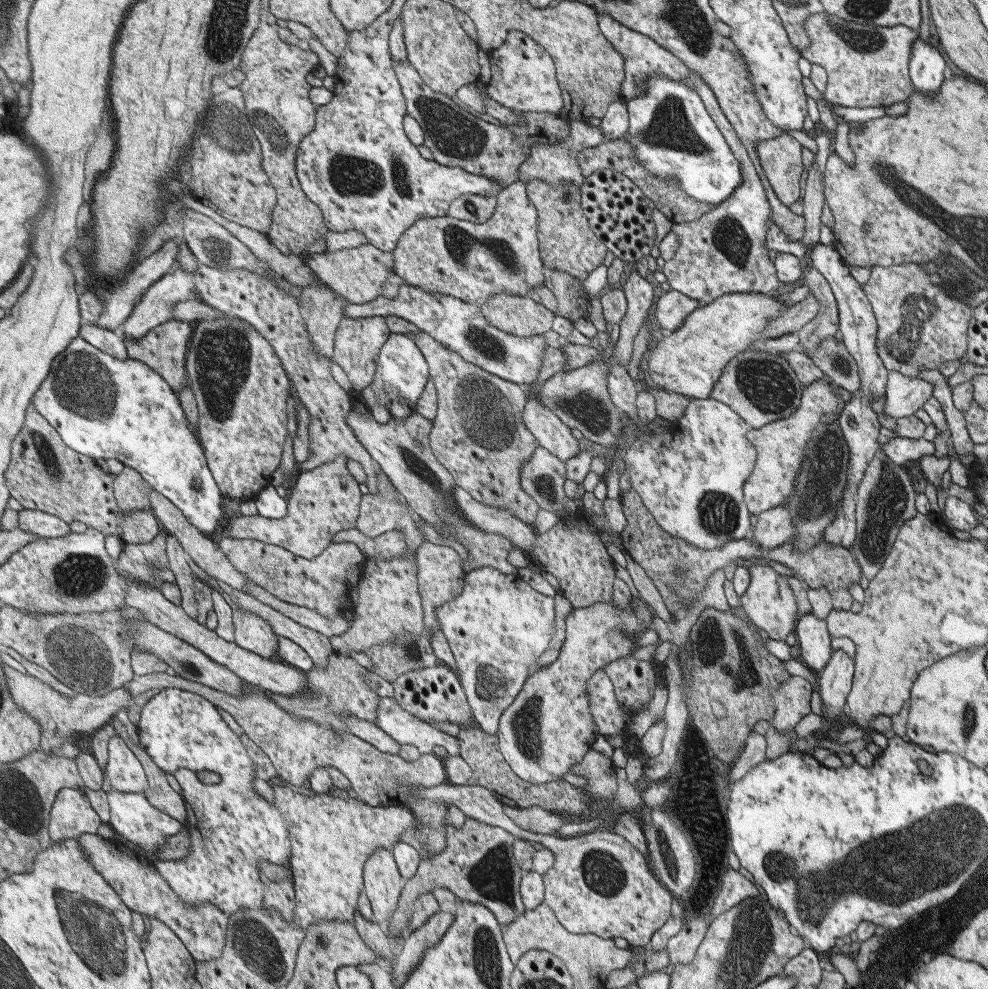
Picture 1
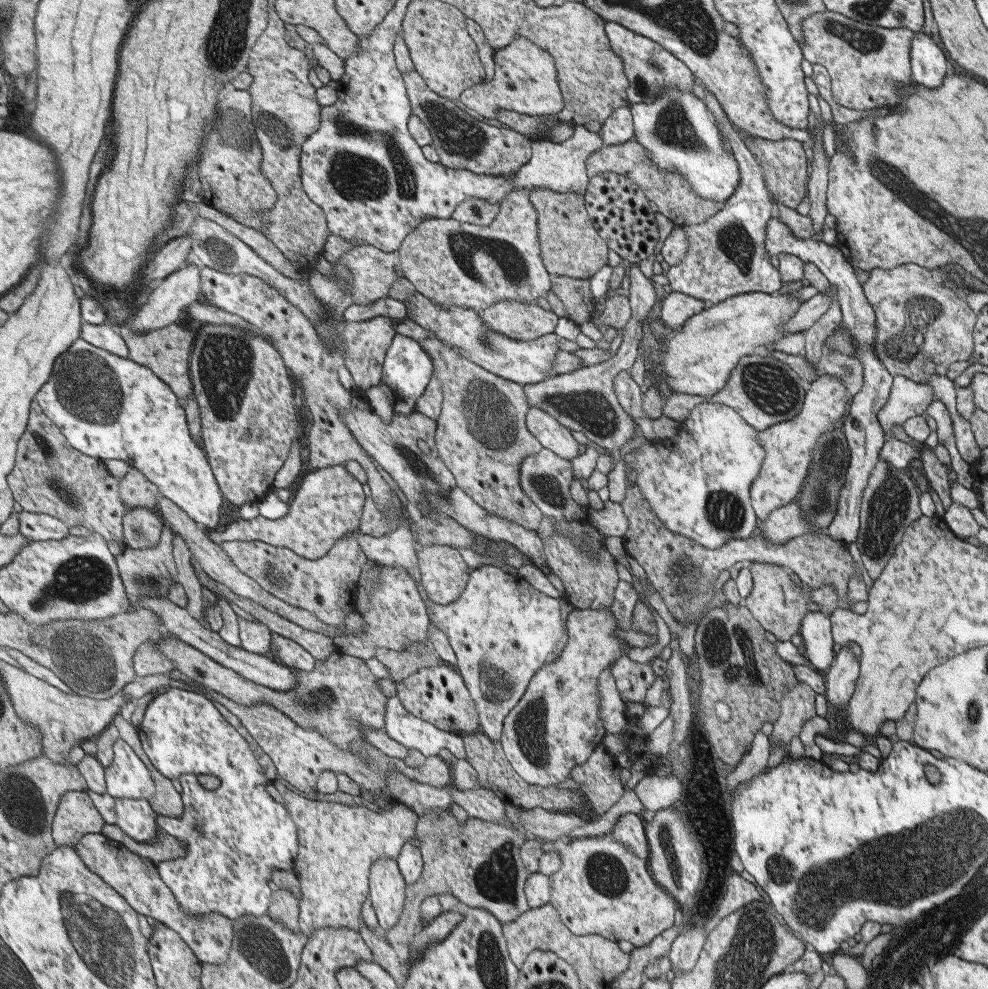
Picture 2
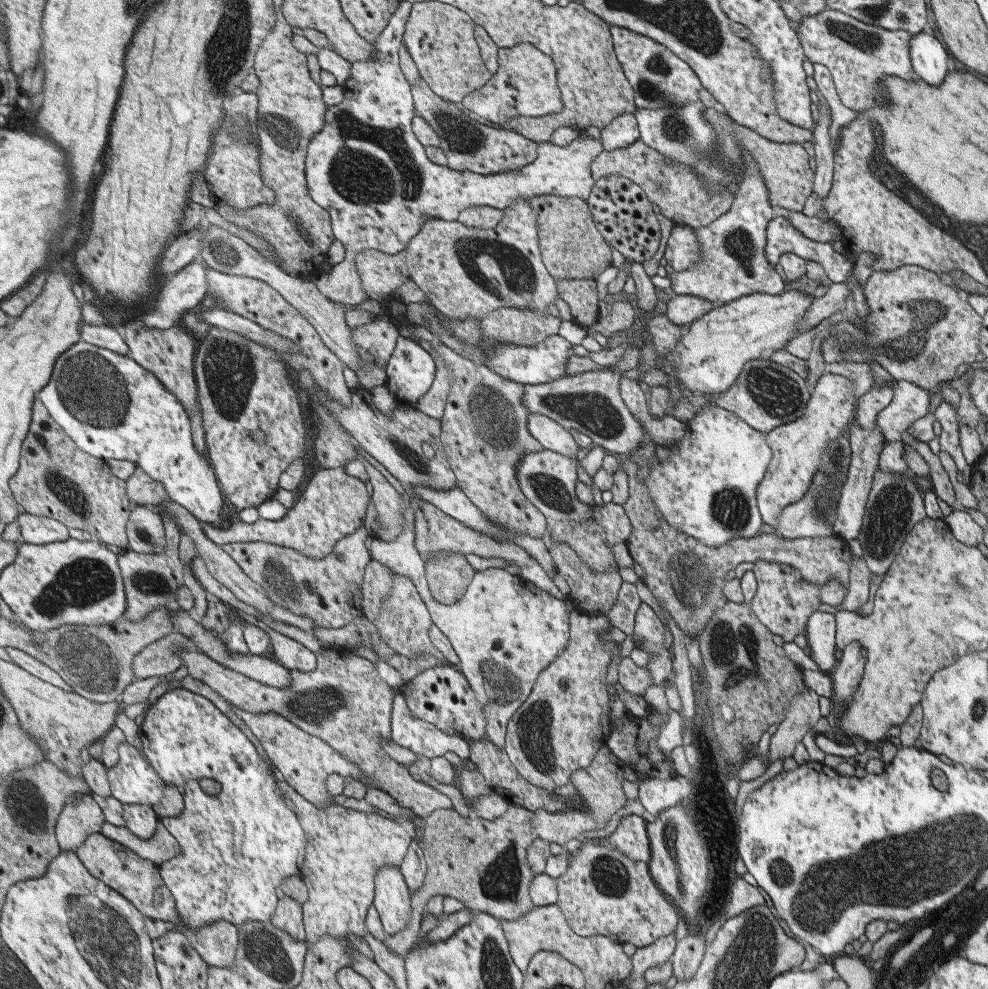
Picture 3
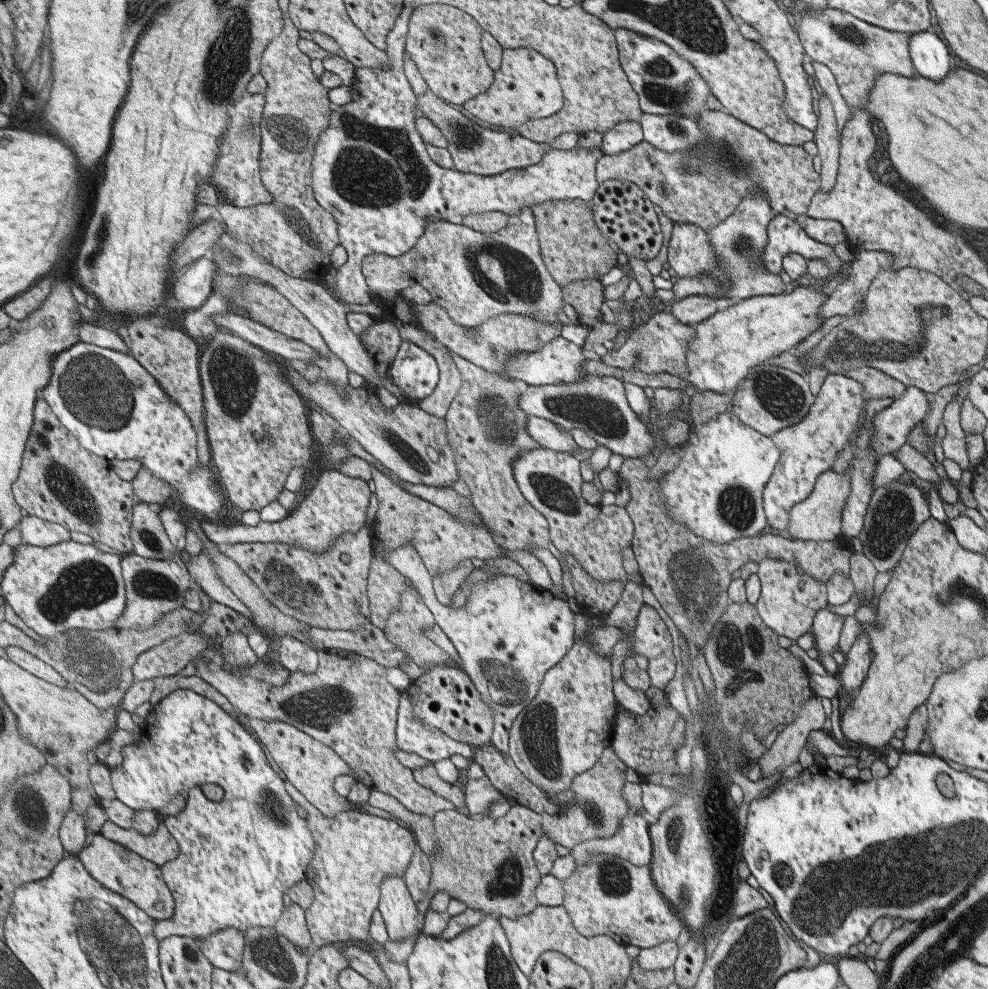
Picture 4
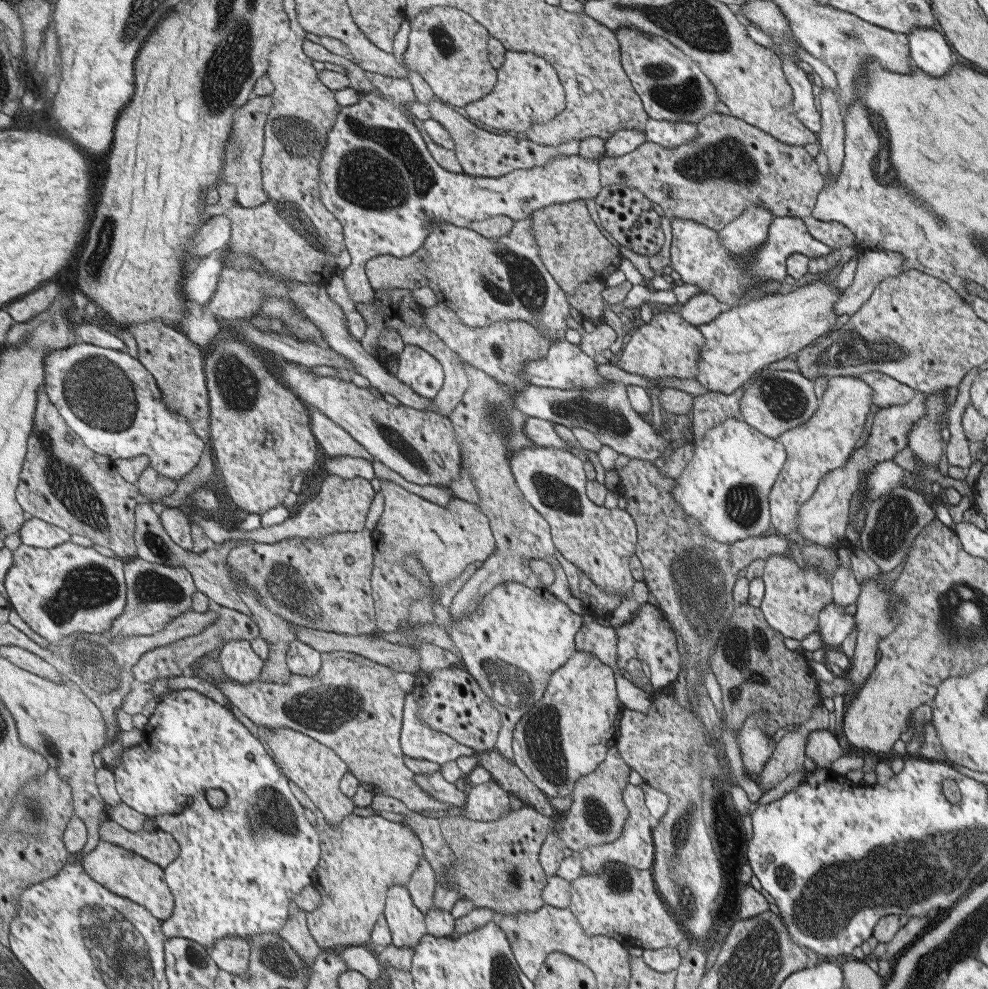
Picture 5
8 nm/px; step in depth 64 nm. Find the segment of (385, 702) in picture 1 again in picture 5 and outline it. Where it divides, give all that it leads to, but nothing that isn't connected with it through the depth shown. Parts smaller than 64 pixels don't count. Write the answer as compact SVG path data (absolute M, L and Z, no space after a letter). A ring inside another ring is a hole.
M413 692L407 693L407 712L403 712L403 752L415 759L443 764L458 756L471 756L476 752L455 742L453 738L433 730L419 717L418 699Z

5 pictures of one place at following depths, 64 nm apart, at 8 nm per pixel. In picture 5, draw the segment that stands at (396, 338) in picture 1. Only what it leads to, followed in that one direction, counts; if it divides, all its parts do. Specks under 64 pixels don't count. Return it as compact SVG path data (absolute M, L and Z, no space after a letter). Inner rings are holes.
M406 344L396 355L395 377L409 385L419 396L432 399L443 383L443 368L428 352L412 344Z

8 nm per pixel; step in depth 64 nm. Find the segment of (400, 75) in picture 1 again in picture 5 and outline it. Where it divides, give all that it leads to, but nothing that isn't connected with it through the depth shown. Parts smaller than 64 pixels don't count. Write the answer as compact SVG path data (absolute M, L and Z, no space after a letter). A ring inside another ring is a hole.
M437 98L425 102L425 106L429 112L429 118L439 122L449 132L449 138L454 145L452 149L454 158L459 162L463 173L468 175L495 178L511 173L511 171L545 165L554 156L573 156L578 153L578 142L575 140L567 140L558 146L534 144L533 141L520 140L518 137L514 138L506 134L485 132L473 126L469 120L465 120L461 114L457 114L455 110L445 106L445 103Z

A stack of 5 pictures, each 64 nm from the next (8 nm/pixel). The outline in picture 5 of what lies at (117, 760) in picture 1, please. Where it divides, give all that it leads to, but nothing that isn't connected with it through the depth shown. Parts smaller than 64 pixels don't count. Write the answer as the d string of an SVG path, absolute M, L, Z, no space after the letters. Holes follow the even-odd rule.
M165 679L154 682L153 692L154 697L159 701L153 714L149 717L148 723L144 726L146 738L141 745L123 750L121 764L113 768L113 772L117 780L117 790L121 794L122 800L131 808L149 817L156 817L158 828L171 833L175 839L179 836L187 836L187 834L191 836L189 840L183 838L183 844L179 842L181 846L179 858L165 869L166 881L172 890L176 905L171 920L163 921L163 934L167 936L167 939L173 937L190 938L207 948L213 947L221 938L235 937L235 935L245 937L247 940L259 936L279 935L283 930L283 925L289 919L289 902L291 900L295 902L295 898L302 894L303 889L313 884L315 870L318 870L319 863L322 862L322 837L319 836L319 830L307 820L304 807L299 804L298 797L294 796L291 788L289 788L289 778L283 774L278 762L271 756L261 738L257 736L255 728L249 725L245 719L236 717L231 709L198 690L168 690ZM211 788L223 789L226 792L228 796L227 806L215 808L210 803L205 794L207 789ZM189 798L193 799L188 806ZM179 805L187 806L182 813L175 812ZM175 830L179 832L179 836L175 834Z

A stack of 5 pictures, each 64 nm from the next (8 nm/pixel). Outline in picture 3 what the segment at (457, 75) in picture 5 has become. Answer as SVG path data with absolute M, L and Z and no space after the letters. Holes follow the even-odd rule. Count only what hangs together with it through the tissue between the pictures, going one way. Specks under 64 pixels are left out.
M439 1L412 2L402 33L402 46L410 55L418 76L443 100L462 102L471 91L489 82L472 34L473 22L457 8Z

